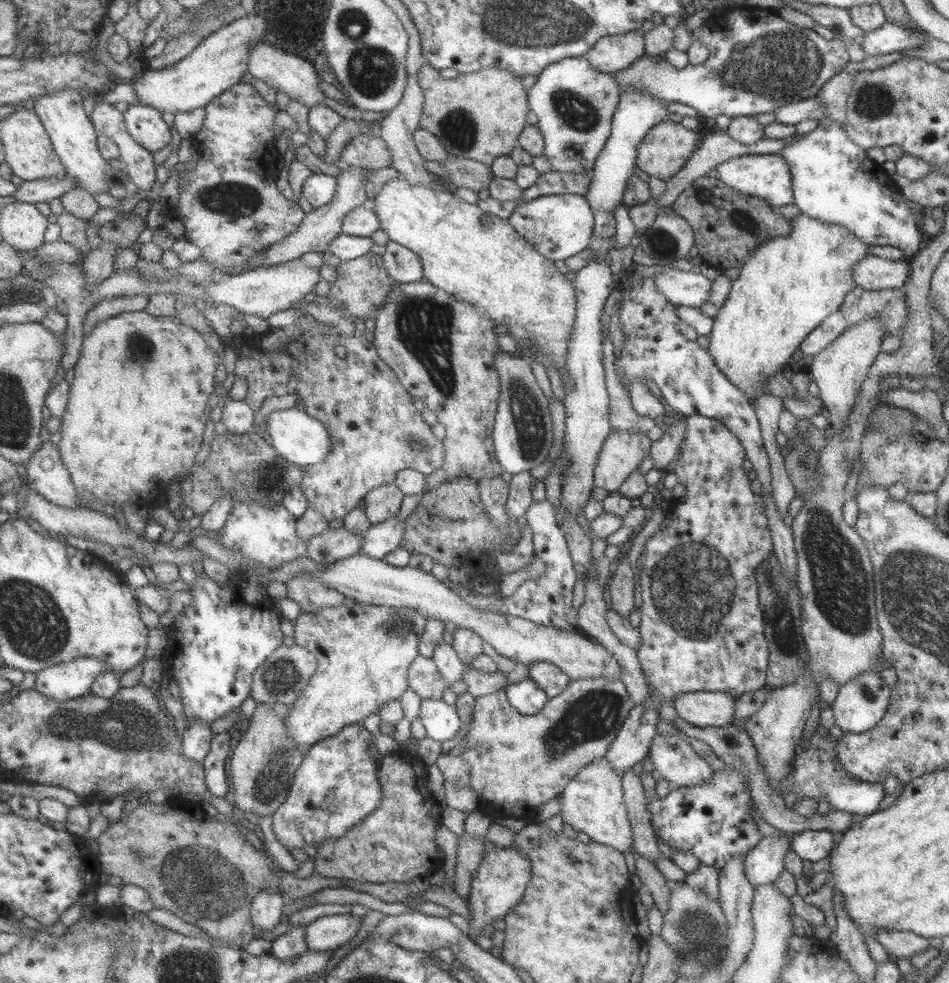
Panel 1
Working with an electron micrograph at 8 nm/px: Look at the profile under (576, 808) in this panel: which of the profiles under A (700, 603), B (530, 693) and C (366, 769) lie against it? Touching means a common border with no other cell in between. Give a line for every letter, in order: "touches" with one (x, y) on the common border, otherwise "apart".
A: touches (610, 766)
B: apart
C: apart

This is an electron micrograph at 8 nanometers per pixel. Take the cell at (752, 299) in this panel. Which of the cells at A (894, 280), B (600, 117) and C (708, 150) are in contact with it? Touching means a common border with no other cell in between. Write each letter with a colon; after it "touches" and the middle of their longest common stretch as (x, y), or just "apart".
A: touches (852, 269)
B: apart
C: apart

